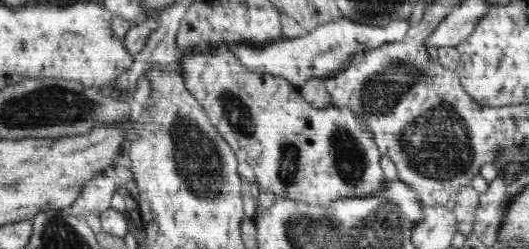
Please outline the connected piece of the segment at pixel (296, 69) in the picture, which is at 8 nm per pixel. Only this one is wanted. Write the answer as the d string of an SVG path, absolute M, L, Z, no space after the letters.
M341 16L339 20L318 24L313 30L308 31L300 38L283 37L262 49L252 48L244 44L224 43L223 45L228 46L228 50L232 50L234 56L246 68L280 76L300 89L310 78L325 78L340 71L345 67L351 55L356 52L376 49L382 47L383 44L400 43L406 37L409 29L410 21L408 18L392 20L386 25L376 26L354 22L346 16Z

